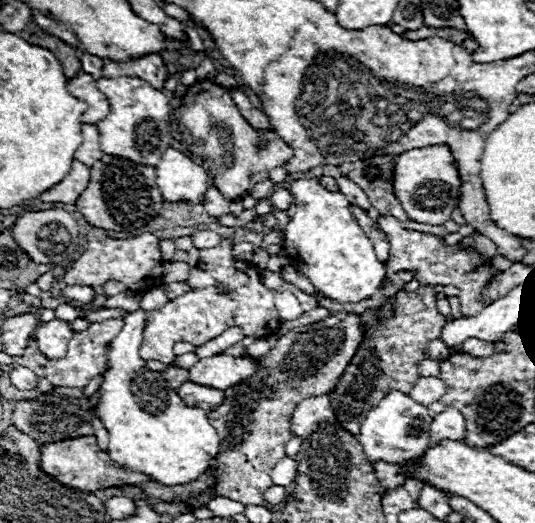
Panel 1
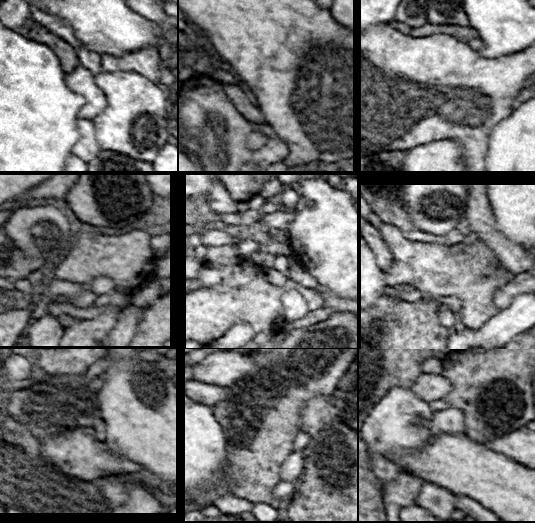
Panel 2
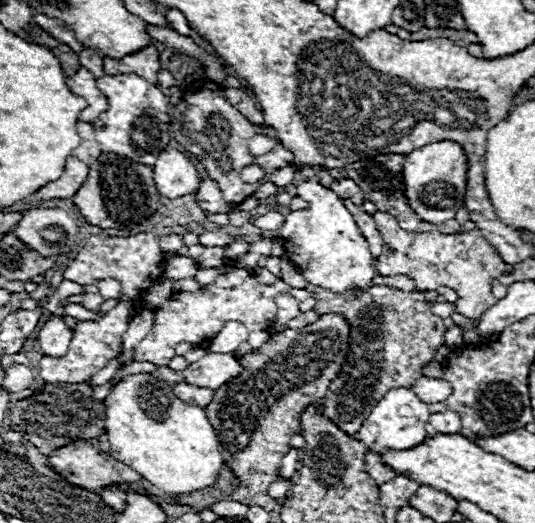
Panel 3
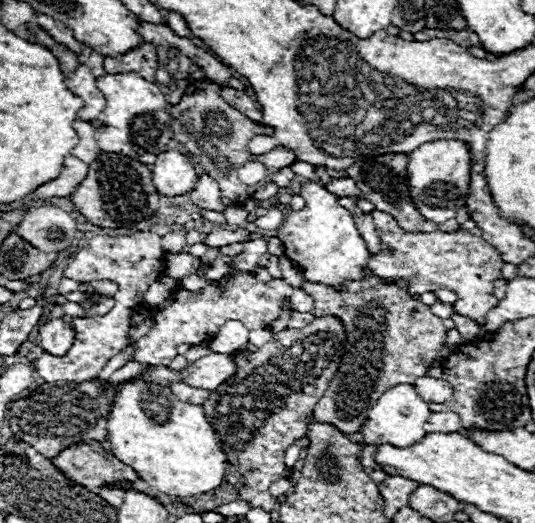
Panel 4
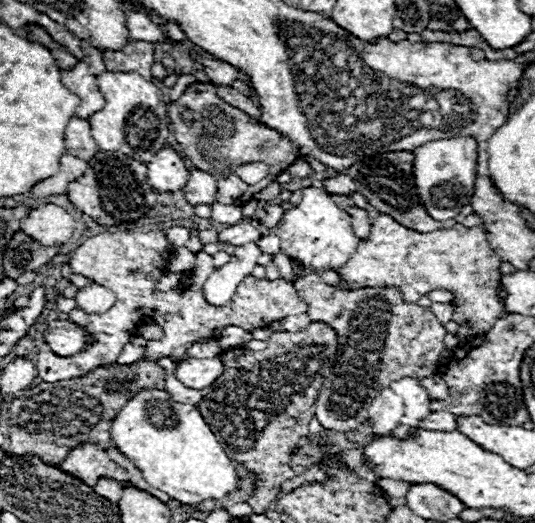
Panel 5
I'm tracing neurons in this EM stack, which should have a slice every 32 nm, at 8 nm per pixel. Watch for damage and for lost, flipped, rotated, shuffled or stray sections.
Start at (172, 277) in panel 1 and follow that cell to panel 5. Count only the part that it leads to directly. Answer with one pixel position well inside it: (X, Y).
(183, 262)

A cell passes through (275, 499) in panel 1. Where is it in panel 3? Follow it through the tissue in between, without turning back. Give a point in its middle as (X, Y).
(280, 490)

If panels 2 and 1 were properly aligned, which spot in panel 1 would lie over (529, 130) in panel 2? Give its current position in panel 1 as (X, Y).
(526, 134)

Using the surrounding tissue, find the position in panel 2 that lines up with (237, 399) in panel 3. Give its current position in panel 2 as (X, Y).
(243, 396)

